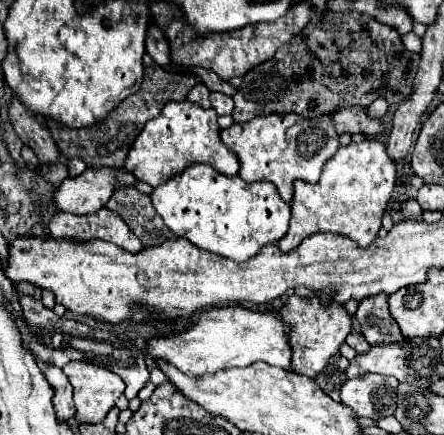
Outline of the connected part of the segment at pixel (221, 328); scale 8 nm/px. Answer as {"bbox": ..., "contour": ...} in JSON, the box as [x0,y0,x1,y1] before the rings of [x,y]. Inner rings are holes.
{"bbox":[144,306,290,378],"contour":[[[240,306],[208,308],[200,314],[198,322],[190,330],[176,336],[158,336],[158,338],[146,340],[144,356],[148,360],[170,362],[178,370],[194,378],[216,372],[220,368],[250,366],[254,362],[266,362],[286,370],[290,366],[290,346],[286,342],[286,324],[272,314],[250,312]]]}

